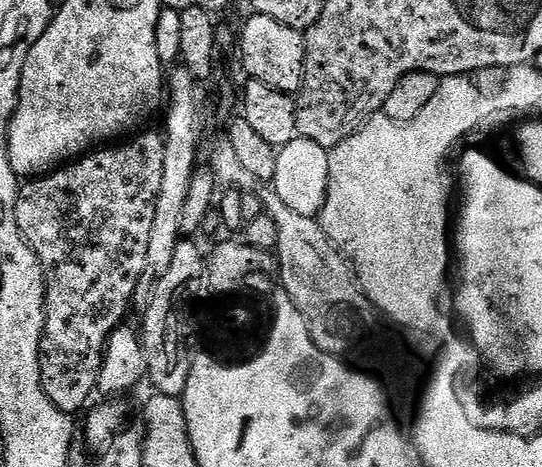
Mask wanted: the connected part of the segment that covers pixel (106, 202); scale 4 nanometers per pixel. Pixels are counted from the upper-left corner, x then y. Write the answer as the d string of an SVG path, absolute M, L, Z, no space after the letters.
M144 133L137 141L132 141L129 145L120 145L117 149L108 149L112 147L104 147L99 151L89 152L87 155L81 156L79 159L73 160L71 163L65 164L63 167L56 169L55 172L47 174L52 180L52 189L70 189L70 219L72 219L72 247L74 247L74 263L70 259L70 265L74 265L74 277L70 277L70 281L78 281L80 285L80 309L74 309L74 319L70 323L66 323L66 319L62 319L58 315L58 319L52 319L50 326L44 326L44 333L40 343L40 375L43 389L51 402L63 412L74 415L75 412L82 408L88 401L91 393L95 392L97 375L99 373L101 359L103 357L103 347L108 341L109 335L119 326L127 317L125 317L130 301L138 287L138 283L142 281L144 272L144 263L146 250L148 249L148 241L152 232L152 224L154 223L156 199L165 188L164 175L168 172L167 164L167 144L163 136L160 137L156 133Z

